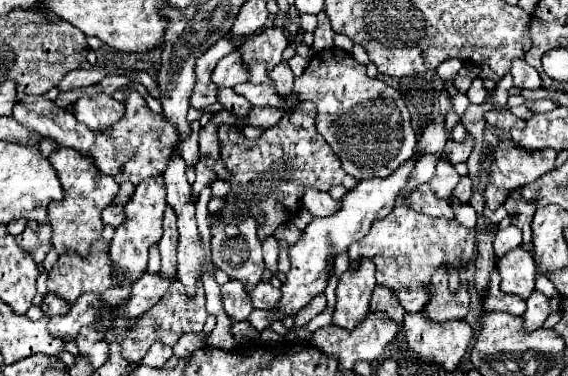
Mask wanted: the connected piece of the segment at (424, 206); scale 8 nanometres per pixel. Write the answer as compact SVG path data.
M421 184L421 186L411 194L409 202L411 202L411 208L413 208L415 212L421 212L421 214L427 214L427 216L433 216L433 218L443 216L443 218L453 220L453 210L451 210L449 202L435 198L435 196L431 194L431 190L429 190L429 184Z

